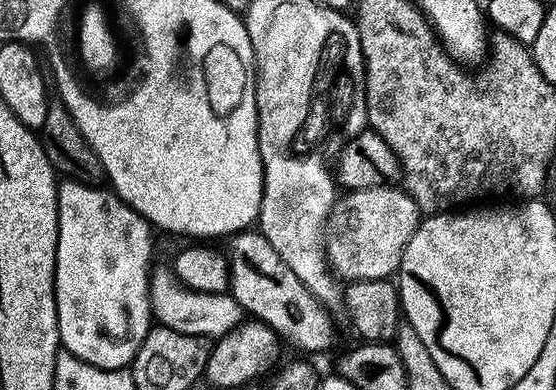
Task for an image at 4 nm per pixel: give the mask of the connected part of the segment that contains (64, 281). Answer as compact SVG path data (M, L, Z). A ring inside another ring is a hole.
M68 179L57 187L57 254L53 276L57 330L64 352L72 357L100 369L124 369L132 366L133 357L151 328L149 260L153 257L154 230L116 193L101 188Z

